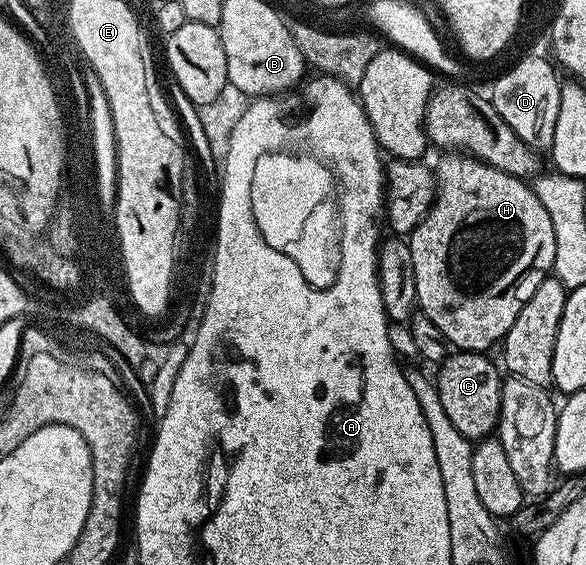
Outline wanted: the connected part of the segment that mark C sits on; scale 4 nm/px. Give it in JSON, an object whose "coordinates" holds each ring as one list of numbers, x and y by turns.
{"coordinates":[[454,350,437,369,436,383,444,414,448,414,452,426,472,442,493,437,498,427,503,377,498,376,498,368,490,358,481,352]]}

